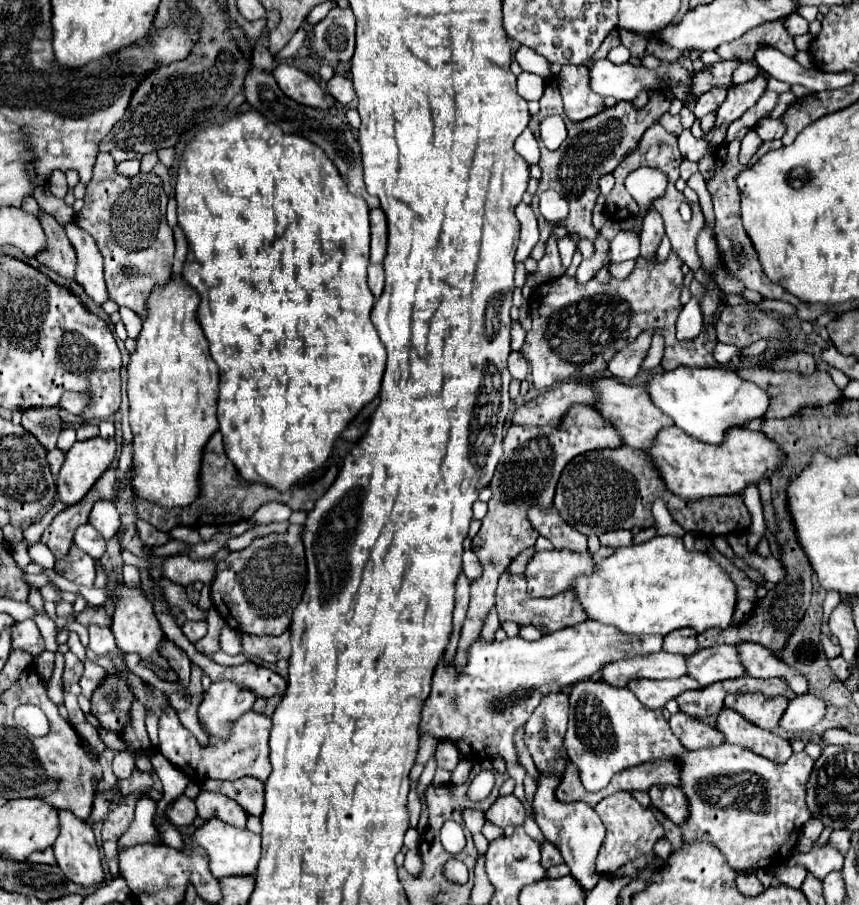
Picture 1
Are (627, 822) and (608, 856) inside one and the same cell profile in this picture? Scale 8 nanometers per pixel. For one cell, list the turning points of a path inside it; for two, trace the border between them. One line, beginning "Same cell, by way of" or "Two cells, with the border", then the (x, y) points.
Same cell, by way of (622, 839)

